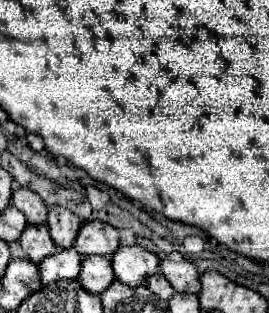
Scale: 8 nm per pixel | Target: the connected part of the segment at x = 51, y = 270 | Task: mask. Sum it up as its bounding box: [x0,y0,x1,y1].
[39,248,81,286]

